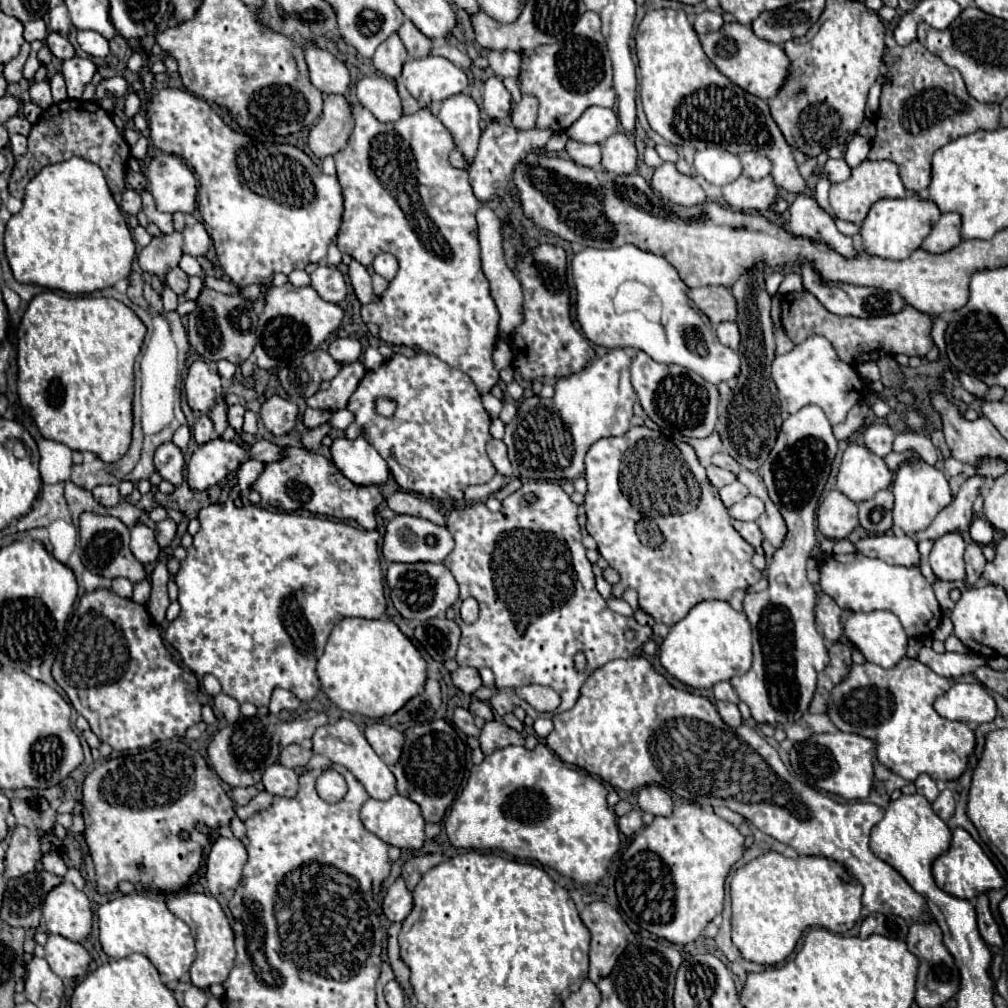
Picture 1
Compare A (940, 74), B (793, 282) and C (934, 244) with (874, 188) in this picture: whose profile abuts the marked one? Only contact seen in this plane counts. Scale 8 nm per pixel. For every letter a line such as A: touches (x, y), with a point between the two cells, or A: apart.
A: touches (896, 167)
B: apart
C: apart

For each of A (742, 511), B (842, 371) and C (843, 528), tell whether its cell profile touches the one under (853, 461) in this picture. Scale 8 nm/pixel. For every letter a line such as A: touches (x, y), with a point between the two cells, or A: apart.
A: apart
B: apart
C: touches (847, 496)

